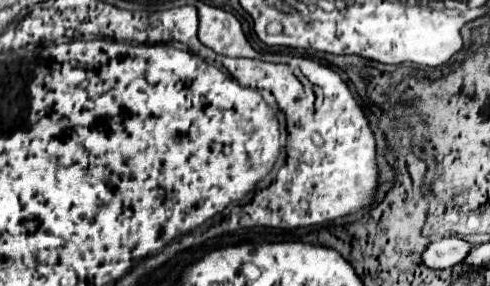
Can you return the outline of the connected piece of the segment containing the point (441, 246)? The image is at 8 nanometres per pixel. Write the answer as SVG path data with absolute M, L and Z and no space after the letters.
M441 238L427 246L427 250L423 252L423 262L429 268L451 268L455 264L461 264L467 258L467 252L471 252L471 248L473 244L461 238Z

